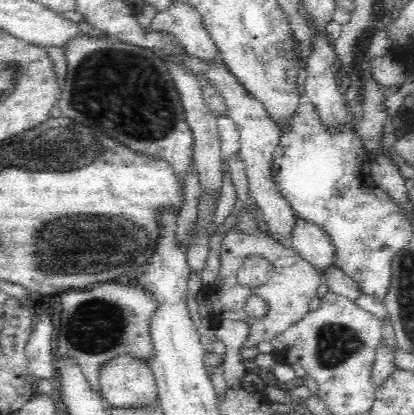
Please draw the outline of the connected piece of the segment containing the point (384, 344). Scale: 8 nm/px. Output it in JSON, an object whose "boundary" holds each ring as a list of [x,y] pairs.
{"boundary":[[[381,336],[375,346],[375,356],[371,366],[371,388],[373,389],[373,395],[380,392],[380,388],[386,384],[386,380],[398,372],[398,346],[395,338],[395,342],[390,345],[388,339]]]}

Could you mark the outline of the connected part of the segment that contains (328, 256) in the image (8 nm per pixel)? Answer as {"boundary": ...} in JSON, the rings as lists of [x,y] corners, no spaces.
{"boundary":[[[294,218],[294,226],[290,228],[290,246],[302,258],[317,266],[320,270],[333,264],[334,245],[326,231],[316,222],[309,219]]]}

